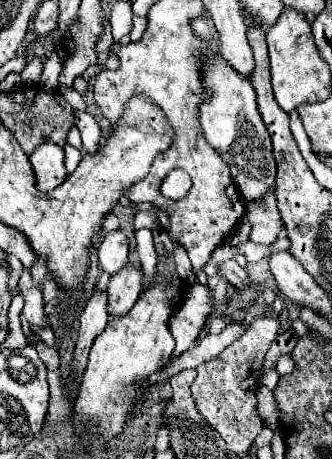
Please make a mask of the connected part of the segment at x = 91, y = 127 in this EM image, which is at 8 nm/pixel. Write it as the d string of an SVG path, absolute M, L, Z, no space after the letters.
M76 111L75 126L78 127L84 147L88 153L100 147L102 133L94 117L87 112Z

